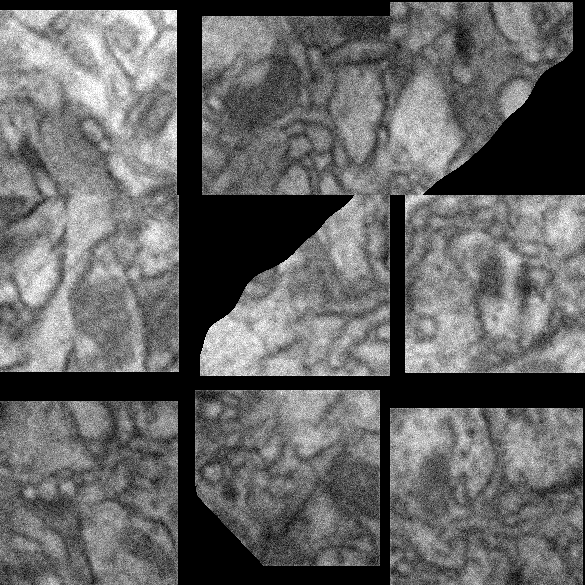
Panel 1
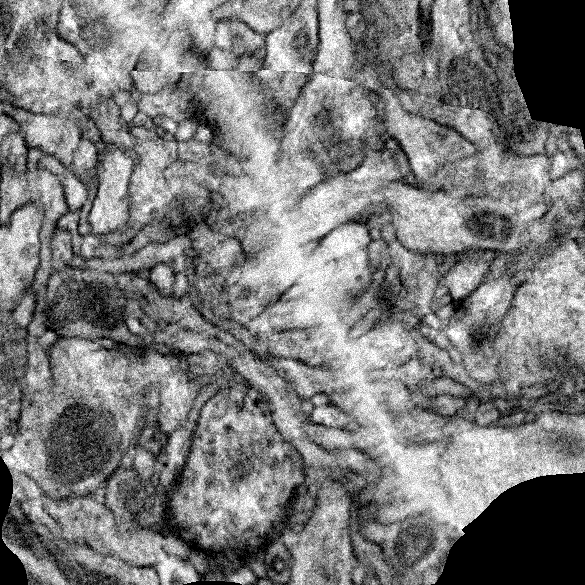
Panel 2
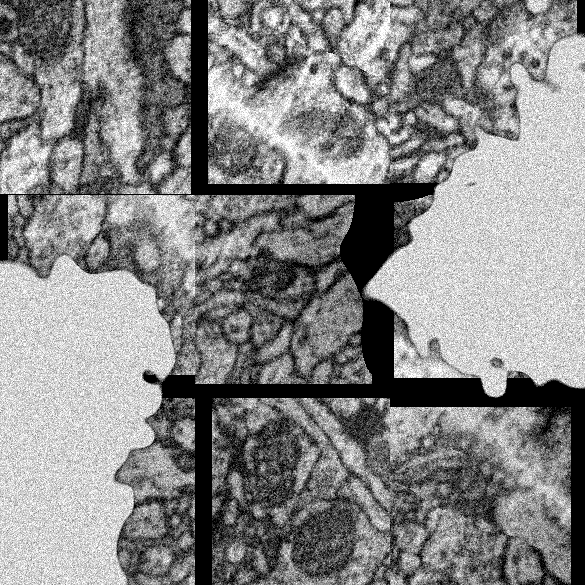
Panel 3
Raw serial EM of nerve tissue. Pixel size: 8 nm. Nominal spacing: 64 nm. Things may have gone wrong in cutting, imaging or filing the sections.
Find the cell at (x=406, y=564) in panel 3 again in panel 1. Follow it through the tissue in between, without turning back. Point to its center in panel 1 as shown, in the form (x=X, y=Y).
(x=285, y=465)

